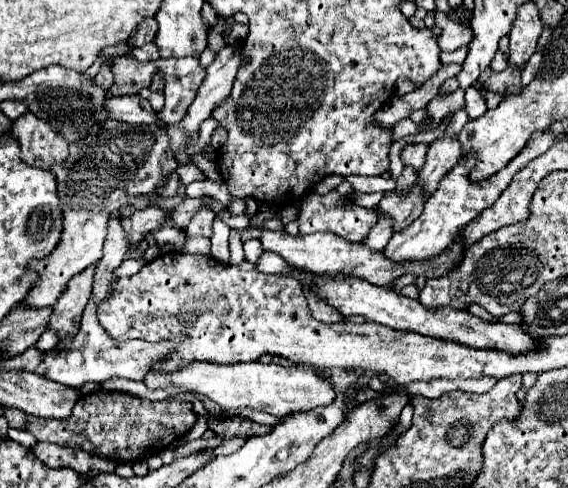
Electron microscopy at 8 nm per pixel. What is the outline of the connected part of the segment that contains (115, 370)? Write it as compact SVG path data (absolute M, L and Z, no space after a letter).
M90 295L90 301L84 309L82 325L80 325L78 335L74 337L74 343L66 349L54 347L52 351L46 351L44 361L36 369L38 375L54 379L54 381L68 385L68 387L76 387L76 389L88 381L102 383L112 377L126 377L132 381L142 381L144 375L150 371L150 367L154 367L154 363L160 363L162 359L166 359L170 353L174 353L178 349L178 345L174 341L150 343L150 341L142 341L142 339L130 339L130 341L116 343L114 339L110 339L106 335L106 331L98 323L96 307L98 307L96 297Z

